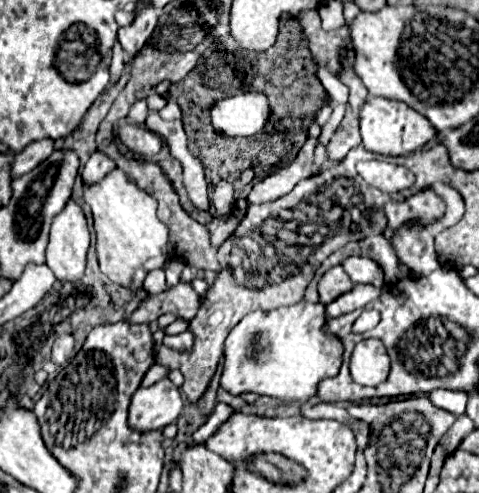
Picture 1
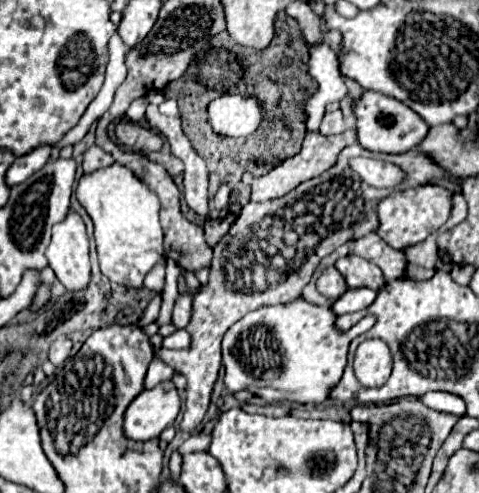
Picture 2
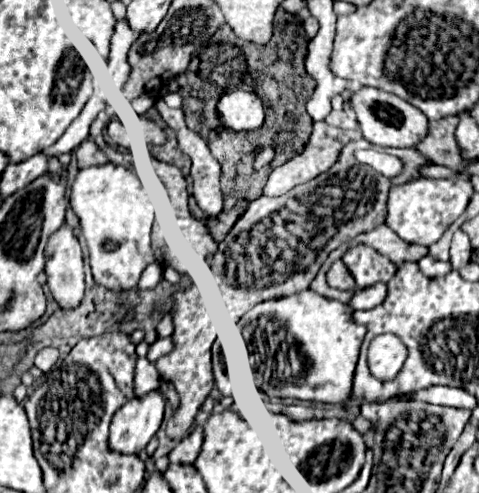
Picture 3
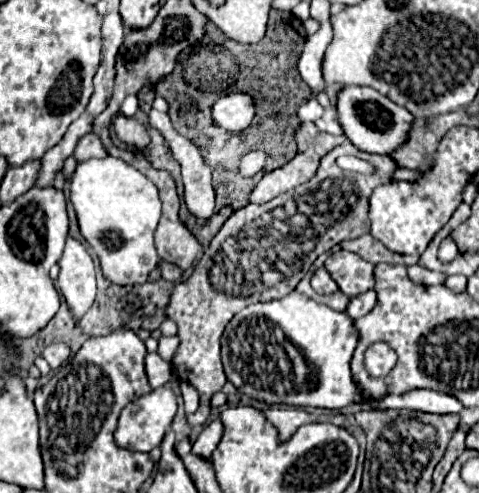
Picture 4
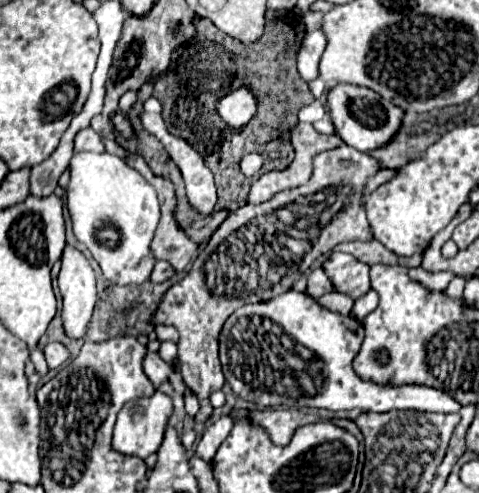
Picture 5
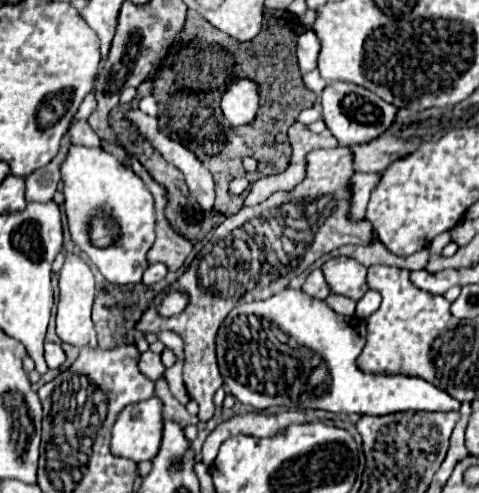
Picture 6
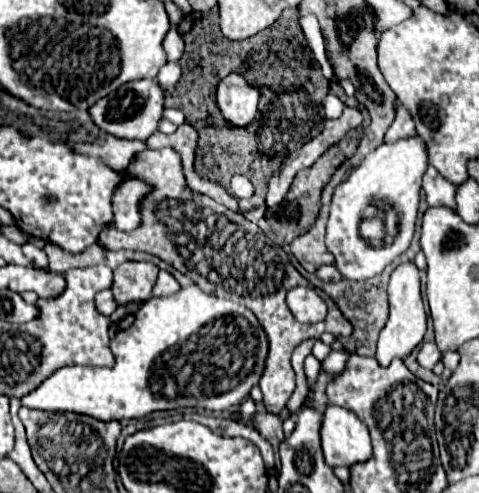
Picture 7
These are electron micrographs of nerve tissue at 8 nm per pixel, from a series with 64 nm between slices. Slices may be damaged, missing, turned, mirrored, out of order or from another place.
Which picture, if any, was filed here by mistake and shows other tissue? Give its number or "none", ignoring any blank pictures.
none

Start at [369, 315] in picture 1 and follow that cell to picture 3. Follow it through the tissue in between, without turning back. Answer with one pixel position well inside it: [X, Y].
[328, 342]

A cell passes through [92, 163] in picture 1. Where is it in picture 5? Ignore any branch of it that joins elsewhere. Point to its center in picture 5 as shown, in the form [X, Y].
[87, 141]

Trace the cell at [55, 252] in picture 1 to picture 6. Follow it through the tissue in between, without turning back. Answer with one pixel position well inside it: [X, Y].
[77, 283]

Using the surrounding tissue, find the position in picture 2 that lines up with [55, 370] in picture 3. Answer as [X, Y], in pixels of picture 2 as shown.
[65, 365]

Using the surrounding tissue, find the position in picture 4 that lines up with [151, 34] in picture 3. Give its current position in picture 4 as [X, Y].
[143, 38]

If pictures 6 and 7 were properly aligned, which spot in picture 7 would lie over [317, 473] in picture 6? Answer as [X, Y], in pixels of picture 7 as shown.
[161, 473]

